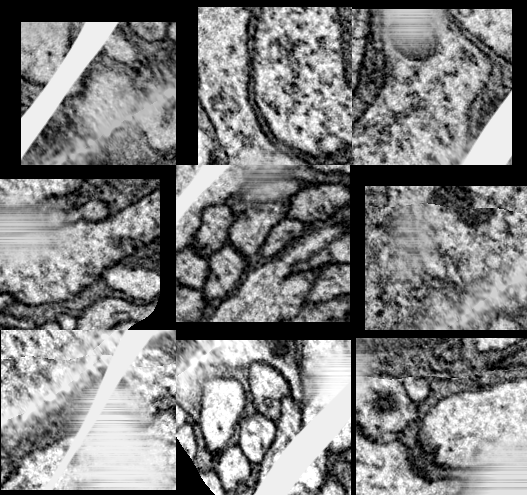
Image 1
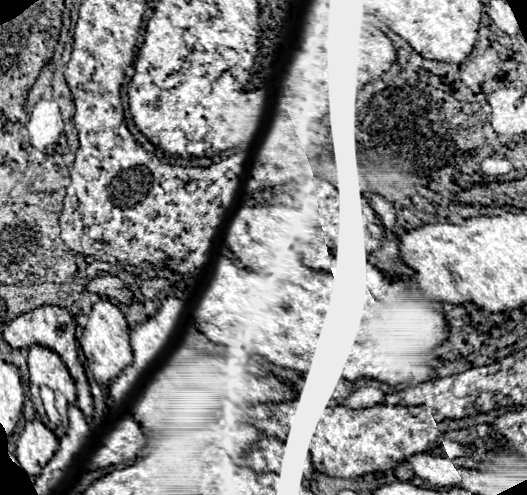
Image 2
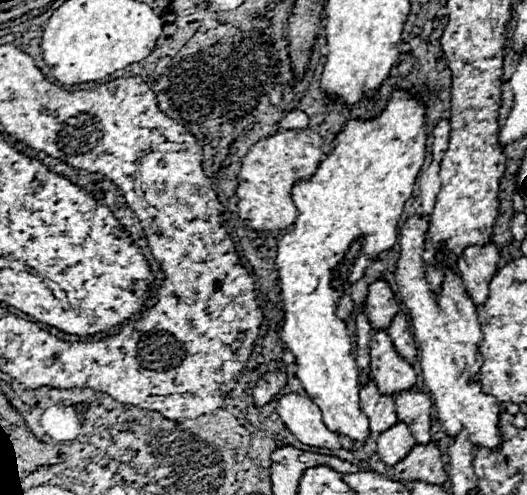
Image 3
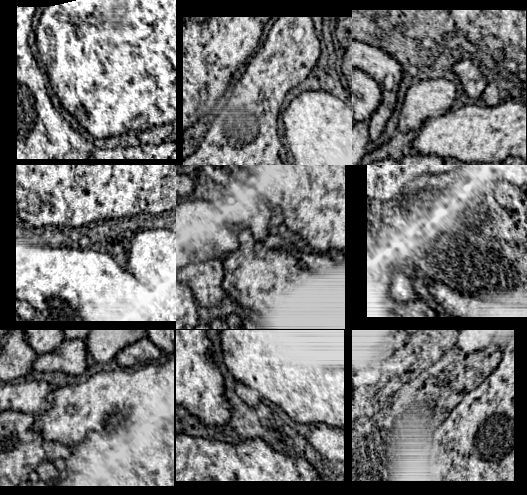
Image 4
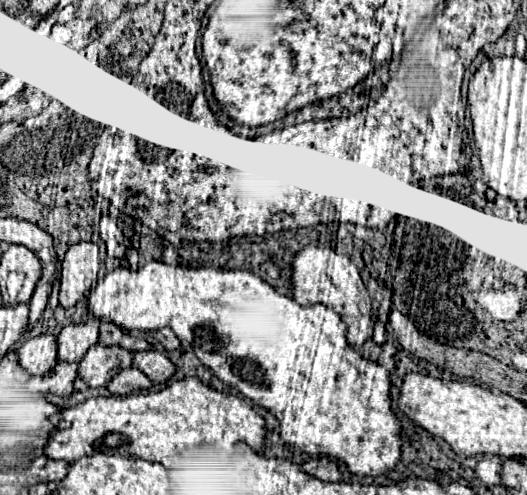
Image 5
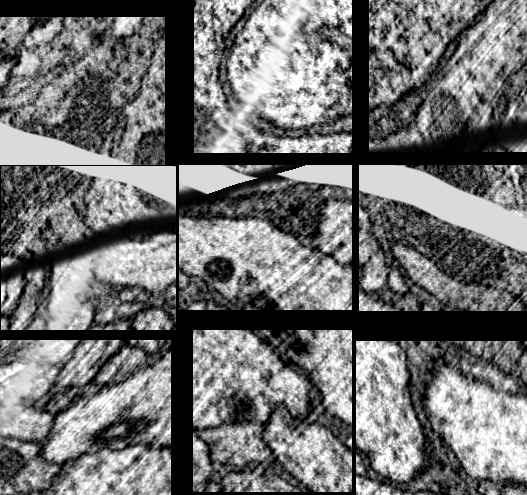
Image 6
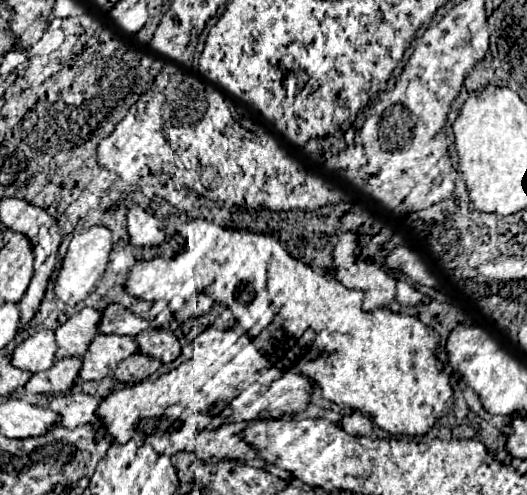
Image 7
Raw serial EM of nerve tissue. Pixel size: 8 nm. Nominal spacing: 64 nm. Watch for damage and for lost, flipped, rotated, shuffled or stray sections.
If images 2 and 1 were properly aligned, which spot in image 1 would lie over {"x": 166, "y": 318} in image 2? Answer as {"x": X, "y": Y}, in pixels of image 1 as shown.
{"x": 26, "y": 469}

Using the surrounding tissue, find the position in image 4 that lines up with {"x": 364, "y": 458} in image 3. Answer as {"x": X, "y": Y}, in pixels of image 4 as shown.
{"x": 385, "y": 143}

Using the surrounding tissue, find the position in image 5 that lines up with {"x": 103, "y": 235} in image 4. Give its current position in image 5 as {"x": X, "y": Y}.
{"x": 246, "y": 250}

